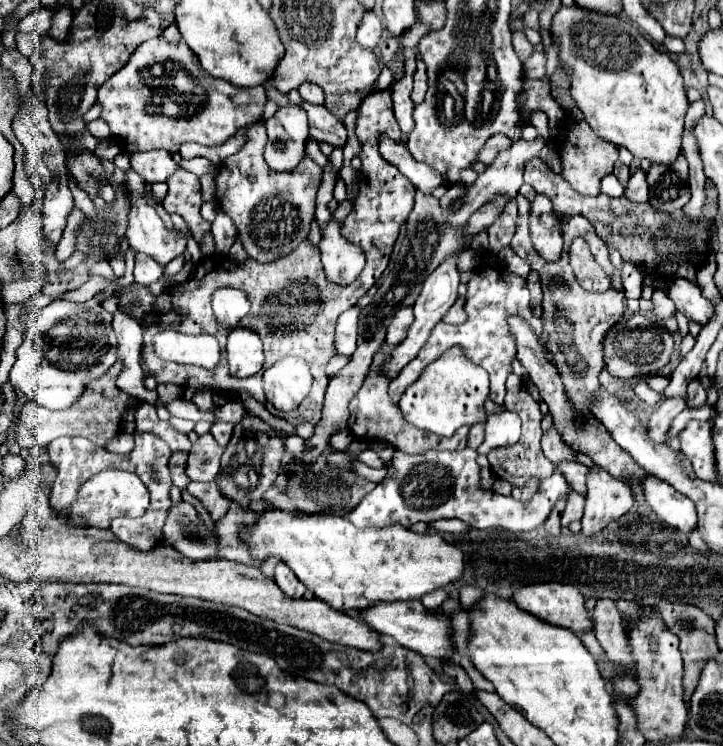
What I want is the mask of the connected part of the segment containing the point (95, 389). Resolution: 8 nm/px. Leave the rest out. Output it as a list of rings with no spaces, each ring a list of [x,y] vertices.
[[[114,364],[108,368],[108,372],[88,384],[86,392],[86,402],[82,400],[82,406],[76,408],[66,408],[66,410],[46,410],[32,400],[26,400],[24,406],[20,408],[18,414],[18,424],[16,424],[16,442],[20,448],[32,448],[34,444],[50,444],[58,436],[82,436],[94,442],[96,446],[104,446],[112,438],[116,438],[118,428],[120,428],[120,418],[126,410],[136,410],[138,400],[120,388],[116,388],[116,376],[122,370],[122,364]]]

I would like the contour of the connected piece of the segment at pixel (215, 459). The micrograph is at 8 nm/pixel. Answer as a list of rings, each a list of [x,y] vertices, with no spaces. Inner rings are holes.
[[[206,434],[200,436],[200,440],[192,446],[190,462],[186,468],[186,474],[190,476],[190,480],[212,482],[218,474],[222,452],[224,452],[224,448],[214,438],[212,438],[212,442],[208,442]]]

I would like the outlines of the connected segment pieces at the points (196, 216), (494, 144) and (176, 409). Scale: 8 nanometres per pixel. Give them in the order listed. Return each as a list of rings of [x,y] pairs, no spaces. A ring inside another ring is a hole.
[[[178,168],[168,182],[168,194],[164,198],[164,208],[170,214],[180,214],[188,228],[192,230],[194,238],[200,240],[206,230],[210,230],[210,224],[202,220],[200,216],[200,206],[202,206],[202,196],[200,196],[200,180],[198,176],[186,172],[184,168]]]
[[[492,136],[492,138],[484,144],[482,152],[478,152],[478,160],[484,162],[484,164],[492,164],[494,156],[496,156],[502,148],[508,148],[510,144],[512,144],[512,142],[506,140],[506,136]]]
[[[182,398],[170,400],[170,402],[166,404],[166,408],[170,410],[172,416],[178,416],[178,418],[190,418],[190,420],[194,420],[195,423],[202,420],[213,423],[215,420],[214,414],[200,412],[200,410],[196,408],[194,402],[186,402],[186,400],[182,400]]]

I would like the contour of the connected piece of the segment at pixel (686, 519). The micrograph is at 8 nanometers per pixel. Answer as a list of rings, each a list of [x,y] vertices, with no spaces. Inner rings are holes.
[[[650,476],[642,482],[646,502],[650,508],[662,518],[668,526],[684,532],[686,536],[696,530],[698,514],[696,506],[680,492],[676,492],[670,484],[658,480],[656,476]]]

